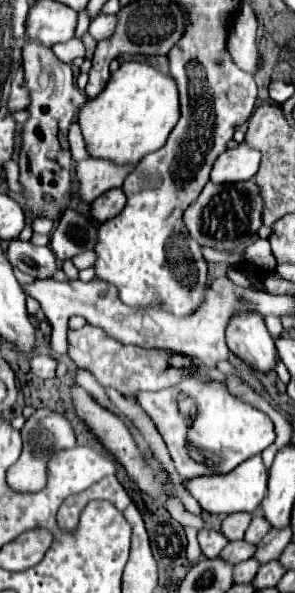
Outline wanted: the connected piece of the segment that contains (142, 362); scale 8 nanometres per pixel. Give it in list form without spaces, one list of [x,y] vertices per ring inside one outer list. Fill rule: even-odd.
[[[85,325],[77,331],[67,331],[69,357],[77,367],[87,369],[95,375],[97,383],[103,387],[113,387],[125,397],[135,397],[139,391],[161,391],[179,385],[183,379],[197,379],[209,383],[211,377],[205,375],[189,357],[171,353],[167,349],[143,349],[135,345],[123,345],[107,337],[99,327]]]

